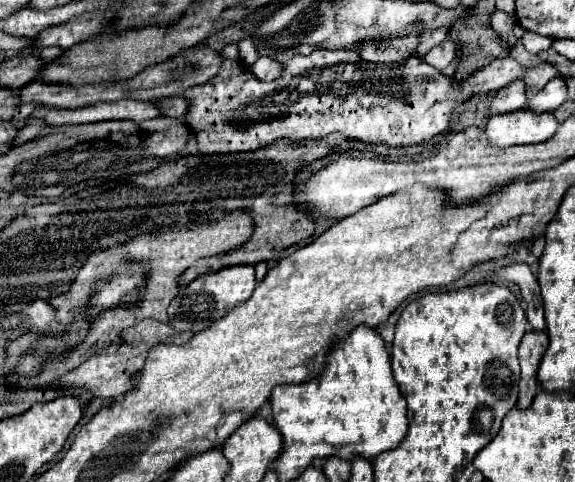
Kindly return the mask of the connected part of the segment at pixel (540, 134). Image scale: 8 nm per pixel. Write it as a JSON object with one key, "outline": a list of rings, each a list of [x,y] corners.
{"outline":[[[519,109],[489,117],[483,131],[493,147],[505,149],[511,145],[547,141],[557,131],[557,127],[559,123],[553,113],[533,113],[529,109]]]}

